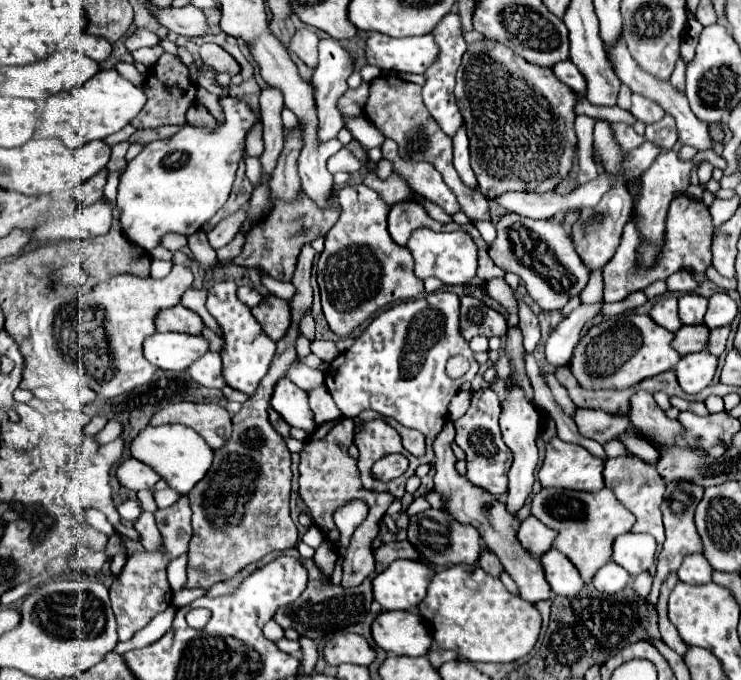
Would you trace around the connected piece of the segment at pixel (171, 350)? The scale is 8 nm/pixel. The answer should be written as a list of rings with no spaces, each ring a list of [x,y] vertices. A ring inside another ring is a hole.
[[[156,333],[146,339],[144,355],[160,369],[184,371],[208,351],[208,339],[204,335],[186,333]]]

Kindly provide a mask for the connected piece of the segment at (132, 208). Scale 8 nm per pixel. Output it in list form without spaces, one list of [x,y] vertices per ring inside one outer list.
[[[222,97],[224,121],[214,129],[206,125],[182,125],[170,141],[146,145],[120,177],[116,207],[122,211],[126,237],[146,251],[152,251],[166,233],[192,235],[228,201],[234,173],[244,153],[248,131],[260,123],[260,115],[242,99]]]

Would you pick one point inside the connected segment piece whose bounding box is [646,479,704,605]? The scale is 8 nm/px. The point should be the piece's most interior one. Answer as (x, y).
(681, 497)

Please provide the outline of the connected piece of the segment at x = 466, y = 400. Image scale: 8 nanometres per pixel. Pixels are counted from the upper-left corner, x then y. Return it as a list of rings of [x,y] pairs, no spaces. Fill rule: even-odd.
[[[460,391],[452,398],[448,406],[450,421],[460,419],[468,411],[471,402],[471,395],[469,393],[469,391]]]

